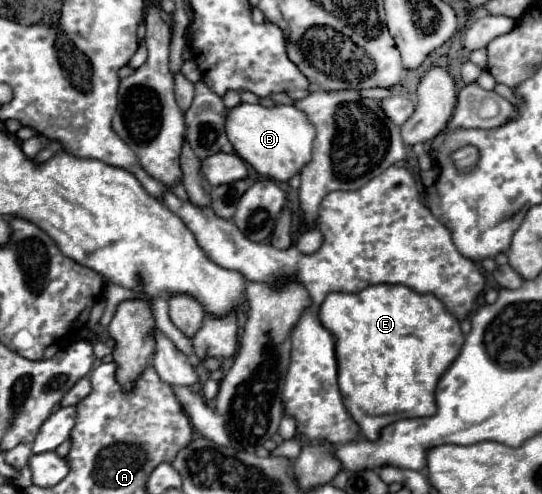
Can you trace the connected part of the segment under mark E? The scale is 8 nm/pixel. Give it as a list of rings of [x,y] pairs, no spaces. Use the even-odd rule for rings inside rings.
[[[378,284],[378,286],[368,286],[366,290],[358,292],[358,294],[342,294],[342,292],[332,292],[326,296],[324,304],[320,306],[320,322],[334,334],[336,338],[336,358],[338,358],[338,386],[342,392],[342,400],[346,410],[350,412],[350,416],[354,418],[354,422],[360,426],[362,436],[368,438],[370,442],[376,442],[382,434],[382,430],[398,420],[404,418],[426,418],[426,416],[434,416],[436,414],[436,398],[434,398],[434,390],[436,384],[440,380],[440,376],[450,368],[450,364],[456,360],[456,356],[460,354],[460,348],[464,344],[464,334],[460,330],[458,320],[446,312],[446,308],[442,306],[442,302],[432,296],[432,294],[418,294],[414,290],[410,290],[408,286],[386,286],[386,284]]]

